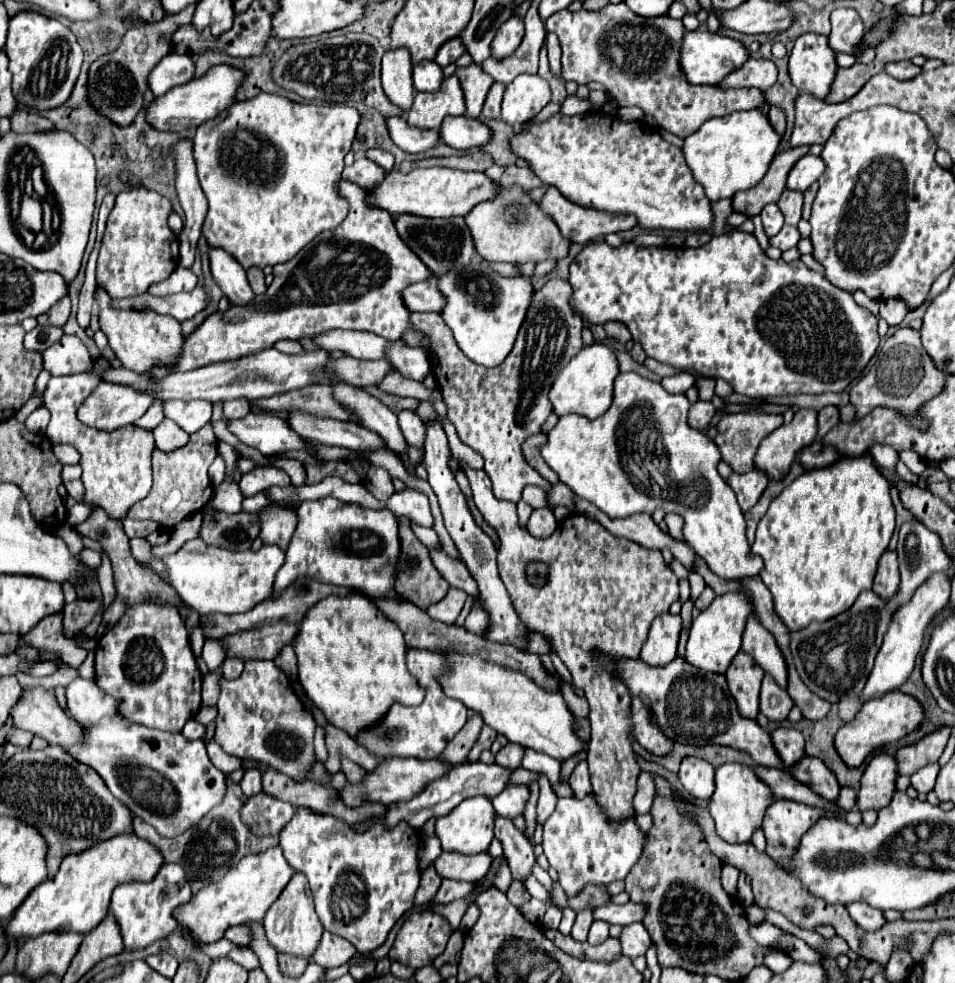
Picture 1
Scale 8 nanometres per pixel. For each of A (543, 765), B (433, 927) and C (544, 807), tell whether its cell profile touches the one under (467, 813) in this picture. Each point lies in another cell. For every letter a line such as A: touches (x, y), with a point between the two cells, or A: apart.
A: apart
B: apart
C: apart

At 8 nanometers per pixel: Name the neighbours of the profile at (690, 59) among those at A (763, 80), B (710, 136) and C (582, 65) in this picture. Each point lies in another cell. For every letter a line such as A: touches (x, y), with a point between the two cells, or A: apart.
A: touches (734, 70)
B: apart
C: touches (684, 74)

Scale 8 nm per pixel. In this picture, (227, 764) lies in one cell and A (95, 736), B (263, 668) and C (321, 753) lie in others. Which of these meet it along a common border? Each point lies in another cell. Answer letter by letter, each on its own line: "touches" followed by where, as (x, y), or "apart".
A: touches (212, 761)
B: touches (225, 751)
C: apart

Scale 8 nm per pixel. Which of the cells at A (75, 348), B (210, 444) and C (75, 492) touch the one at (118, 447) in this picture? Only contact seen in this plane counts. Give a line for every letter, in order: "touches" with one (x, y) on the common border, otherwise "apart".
A: touches (76, 372)
B: touches (151, 484)
C: touches (84, 489)

